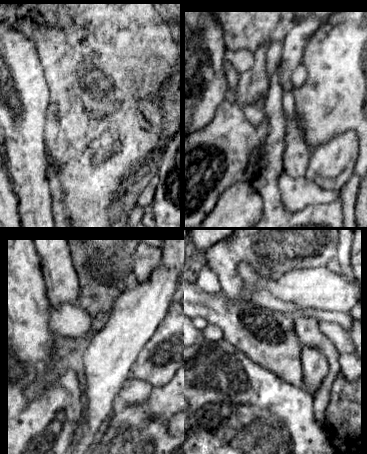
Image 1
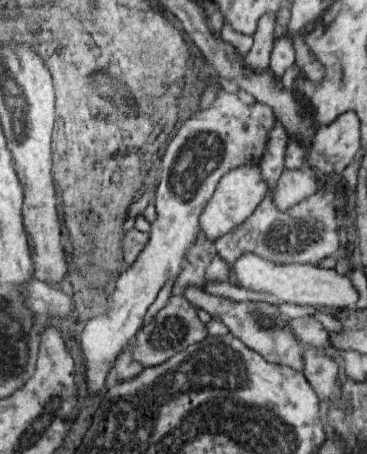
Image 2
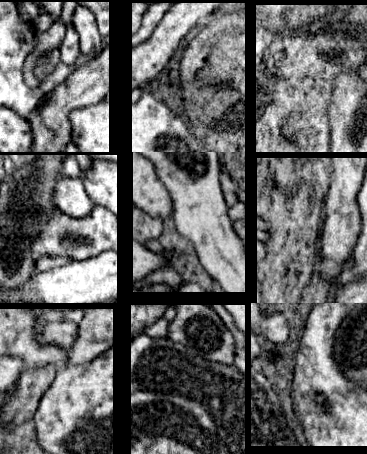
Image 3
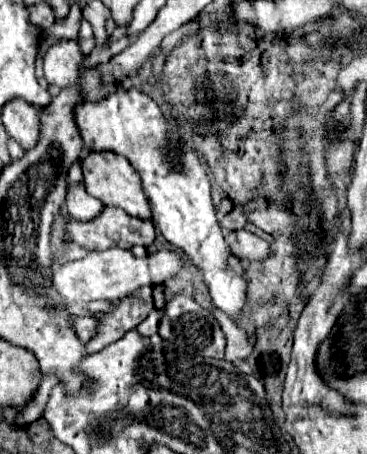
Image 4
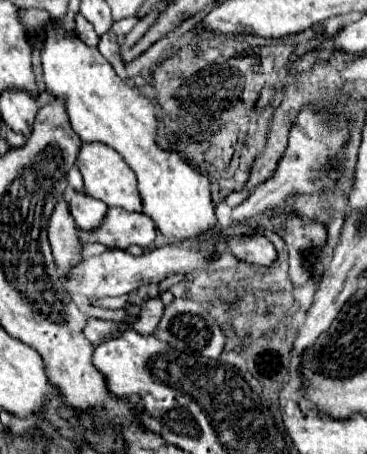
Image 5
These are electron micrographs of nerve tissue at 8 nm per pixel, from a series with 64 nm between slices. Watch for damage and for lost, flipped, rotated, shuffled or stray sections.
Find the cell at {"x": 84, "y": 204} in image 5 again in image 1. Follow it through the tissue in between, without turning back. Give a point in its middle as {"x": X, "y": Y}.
{"x": 297, "y": 194}

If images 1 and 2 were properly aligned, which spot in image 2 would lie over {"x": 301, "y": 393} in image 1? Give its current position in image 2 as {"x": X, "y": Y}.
{"x": 307, "y": 391}

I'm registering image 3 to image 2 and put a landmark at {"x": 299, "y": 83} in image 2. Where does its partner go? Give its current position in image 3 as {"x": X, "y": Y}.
{"x": 53, "y": 84}

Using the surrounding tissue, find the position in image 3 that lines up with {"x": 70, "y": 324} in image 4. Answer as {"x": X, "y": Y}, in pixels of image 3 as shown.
{"x": 60, "y": 330}

